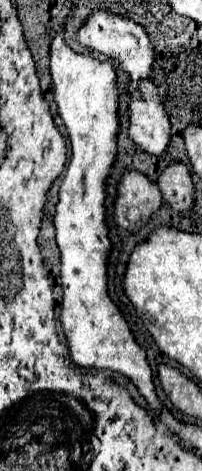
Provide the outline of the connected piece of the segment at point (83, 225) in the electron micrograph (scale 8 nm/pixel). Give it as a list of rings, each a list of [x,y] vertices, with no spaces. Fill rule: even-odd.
[[[54,37],[50,43],[50,75],[52,95],[72,145],[72,157],[60,185],[54,213],[56,243],[60,247],[60,281],[64,291],[60,321],[70,343],[70,355],[80,367],[114,369],[124,373],[150,403],[150,395],[156,395],[156,391],[146,351],[136,343],[118,307],[106,293],[110,239],[104,223],[104,181],[116,157],[118,135],[118,91],[114,67],[110,61],[76,53],[62,37]]]

